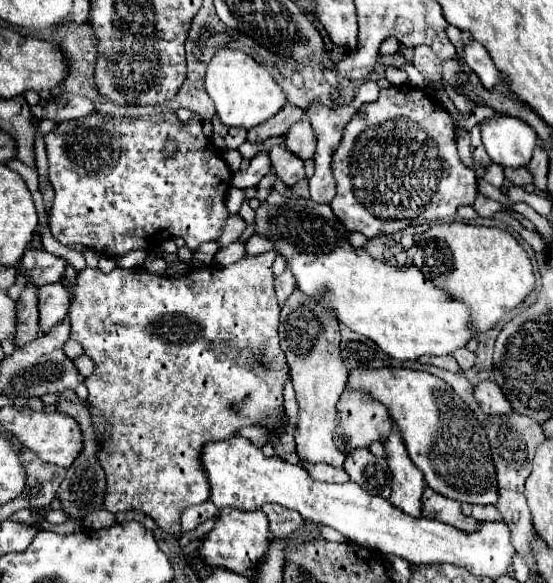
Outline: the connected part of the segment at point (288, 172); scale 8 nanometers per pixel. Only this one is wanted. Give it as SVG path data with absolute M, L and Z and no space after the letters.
M274 146L270 150L270 160L272 160L272 168L276 170L278 178L286 184L286 186L294 186L296 182L304 180L304 160L298 160L292 152L284 150L282 146Z

